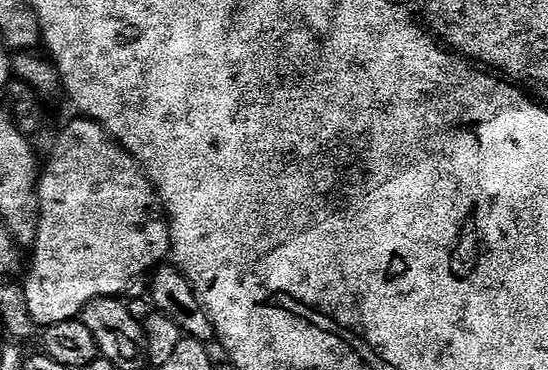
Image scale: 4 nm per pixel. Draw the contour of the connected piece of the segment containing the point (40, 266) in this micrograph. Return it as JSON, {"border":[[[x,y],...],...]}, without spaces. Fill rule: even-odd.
{"border":[[[89,120],[78,121],[82,122],[70,122],[63,128],[62,135],[59,136],[58,143],[55,144],[54,151],[51,152],[50,159],[46,162],[46,171],[43,174],[41,171],[38,178],[38,238],[32,247],[34,259],[31,262],[29,259],[28,269],[24,274],[28,308],[31,309],[32,320],[35,327],[38,328],[77,319],[83,308],[94,298],[112,298],[121,295],[121,290],[128,289],[133,278],[140,277],[145,270],[153,271],[159,264],[165,263],[171,253],[168,215],[162,208],[162,201],[159,200],[154,185],[150,183],[150,177],[121,144],[111,138],[106,127]]]}

